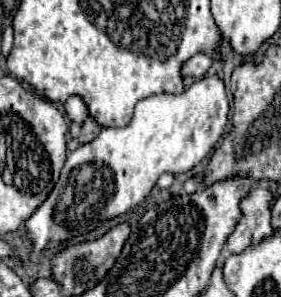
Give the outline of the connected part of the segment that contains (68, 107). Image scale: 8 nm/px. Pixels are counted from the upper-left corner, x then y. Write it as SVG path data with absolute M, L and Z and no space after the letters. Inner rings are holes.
M71 97L71 99L67 99L67 103L65 103L65 111L67 111L69 119L75 121L75 123L79 123L79 125L83 125L83 121L89 117L87 105L85 105L83 99L79 99L79 97Z

